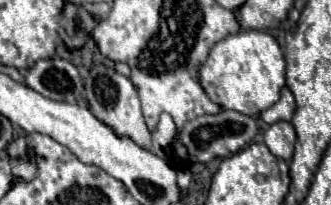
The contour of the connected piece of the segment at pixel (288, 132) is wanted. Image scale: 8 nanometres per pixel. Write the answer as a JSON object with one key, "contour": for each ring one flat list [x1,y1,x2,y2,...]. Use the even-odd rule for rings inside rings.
{"contour":[[276,122,276,124,268,126,268,130,264,132,264,142,274,156,290,162,294,156,296,130,290,122]]}

